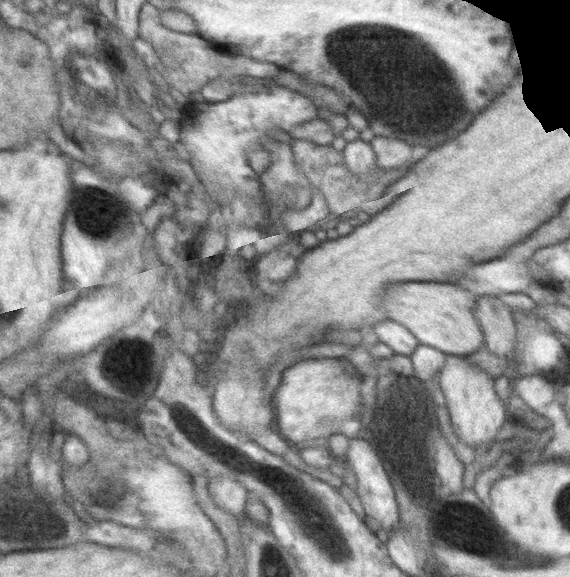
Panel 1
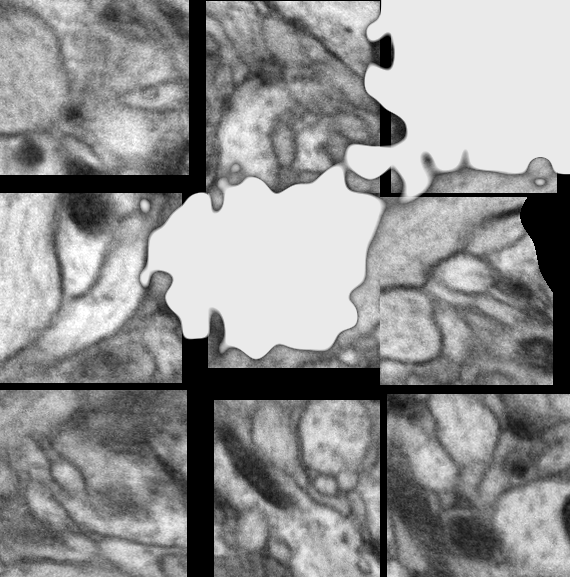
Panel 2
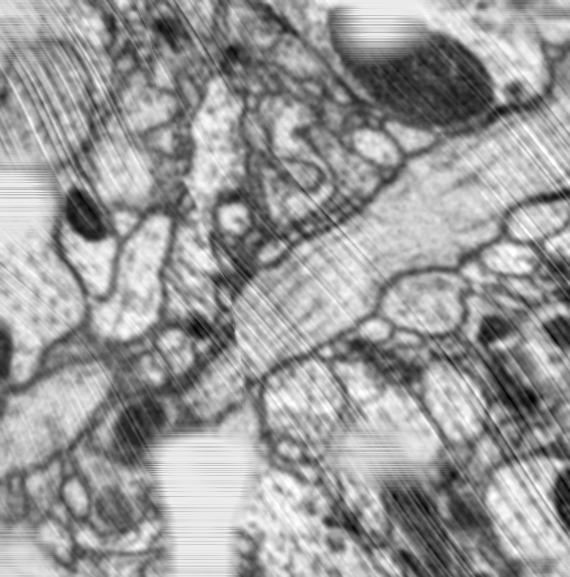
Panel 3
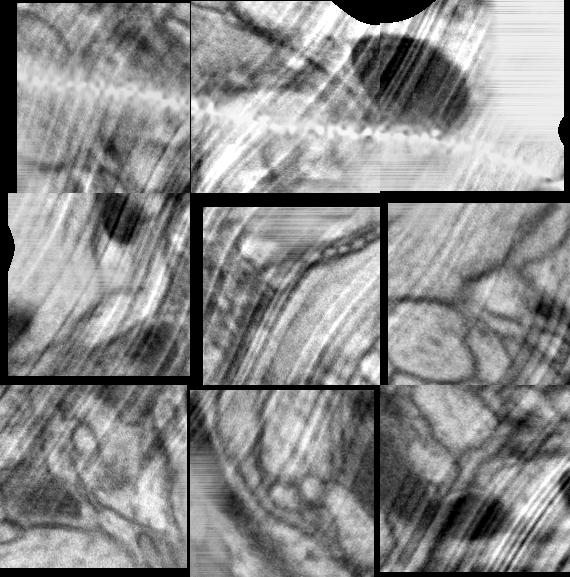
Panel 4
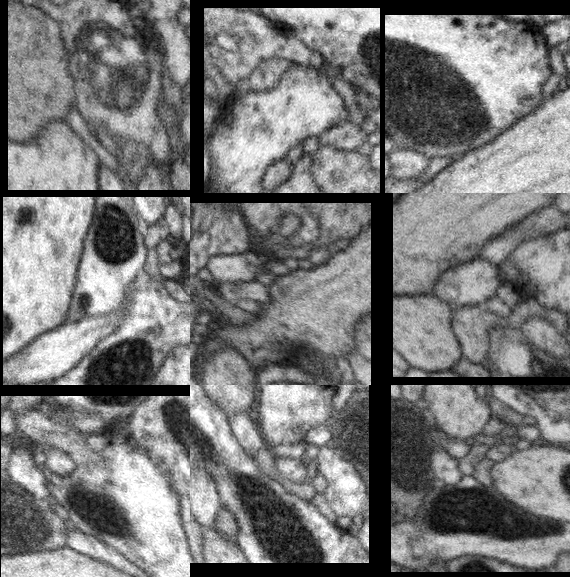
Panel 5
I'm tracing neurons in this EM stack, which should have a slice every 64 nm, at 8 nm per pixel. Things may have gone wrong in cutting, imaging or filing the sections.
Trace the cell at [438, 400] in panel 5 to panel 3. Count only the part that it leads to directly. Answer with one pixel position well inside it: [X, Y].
[455, 400]

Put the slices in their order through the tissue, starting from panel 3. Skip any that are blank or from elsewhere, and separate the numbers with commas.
3, 2, 4, 1, 5

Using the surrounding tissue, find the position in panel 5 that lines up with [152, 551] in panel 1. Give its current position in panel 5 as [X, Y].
[134, 576]

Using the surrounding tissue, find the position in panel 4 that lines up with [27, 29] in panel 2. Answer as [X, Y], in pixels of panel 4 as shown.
[39, 41]

